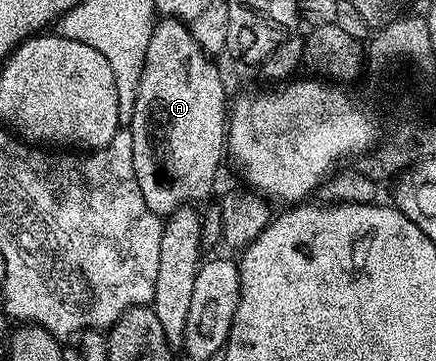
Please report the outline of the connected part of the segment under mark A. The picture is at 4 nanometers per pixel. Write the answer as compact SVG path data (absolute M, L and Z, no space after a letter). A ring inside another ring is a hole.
M161 18L154 23L153 33L151 34L151 42L147 42L147 58L145 59L145 65L143 66L143 74L139 74L139 90L137 91L137 97L135 98L135 106L133 107L133 113L131 118L127 122L127 131L131 138L131 150L133 151L133 169L135 170L135 178L139 182L139 190L143 190L143 202L147 202L147 206L155 215L162 218L168 217L170 212L174 212L177 208L188 205L190 202L197 202L193 200L205 200L213 192L213 179L217 176L217 167L221 164L221 155L224 157L227 152L227 96L225 100L225 84L221 81L221 72L212 64L214 62L204 49L201 48L199 42L195 40L190 32L190 25L183 20L175 20L172 18Z

